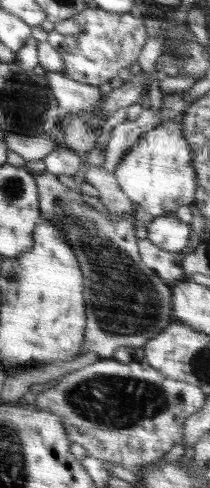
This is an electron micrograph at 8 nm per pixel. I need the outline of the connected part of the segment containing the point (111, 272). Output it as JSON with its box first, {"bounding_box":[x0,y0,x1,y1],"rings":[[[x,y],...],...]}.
{"bounding_box":[35,170,176,358],"rings":[[[46,170],[35,175],[35,183],[39,192],[39,209],[42,215],[40,220],[51,221],[65,233],[67,243],[74,250],[82,270],[87,322],[84,338],[80,343],[80,354],[90,352],[96,353],[100,358],[112,358],[118,347],[144,347],[150,339],[154,339],[162,329],[176,320],[171,288],[143,264],[139,255],[138,237],[135,237],[136,227],[146,227],[153,218],[140,211],[133,219],[109,220],[101,207],[93,206],[92,201],[62,185],[58,176]]]}

